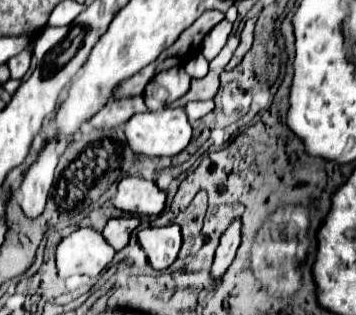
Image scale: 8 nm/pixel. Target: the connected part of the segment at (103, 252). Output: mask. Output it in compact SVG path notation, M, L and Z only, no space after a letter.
M80 228L76 232L72 232L70 236L66 236L56 250L56 270L60 278L68 278L68 276L76 276L76 274L84 274L90 278L96 278L114 258L114 250L112 246L108 246L108 242L104 240L102 232L96 232L94 228Z

